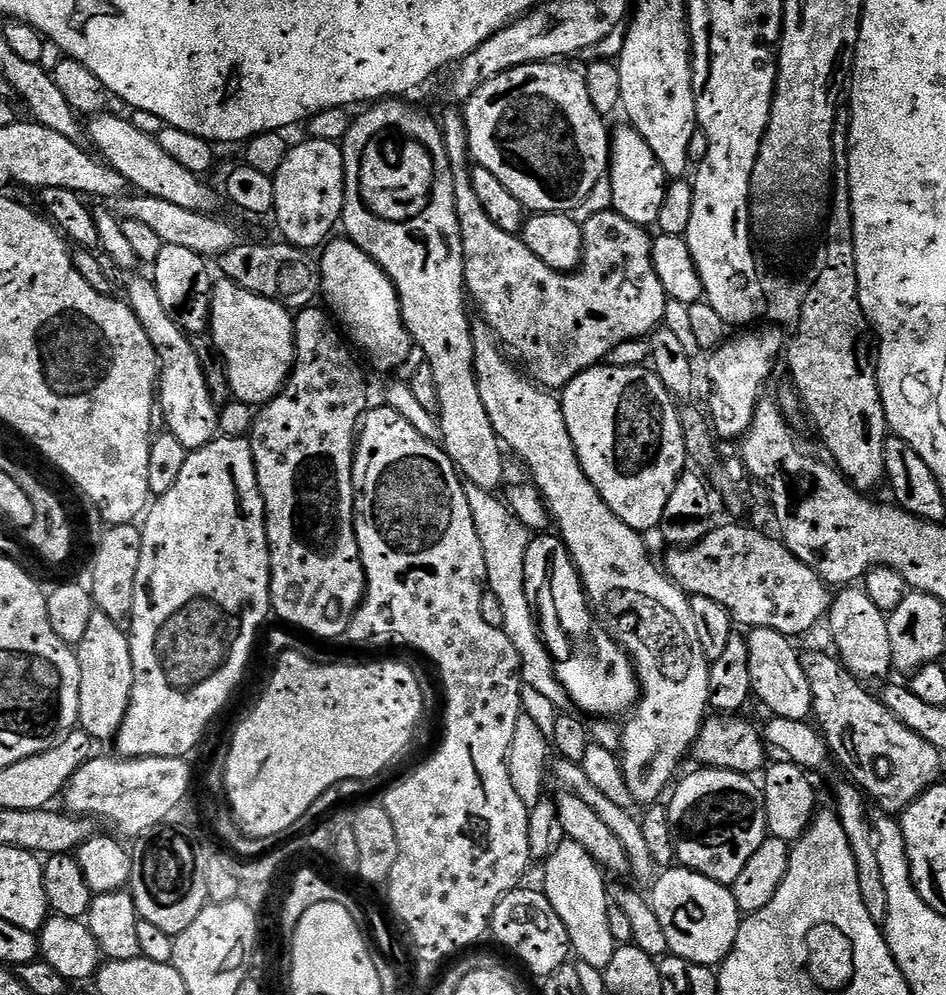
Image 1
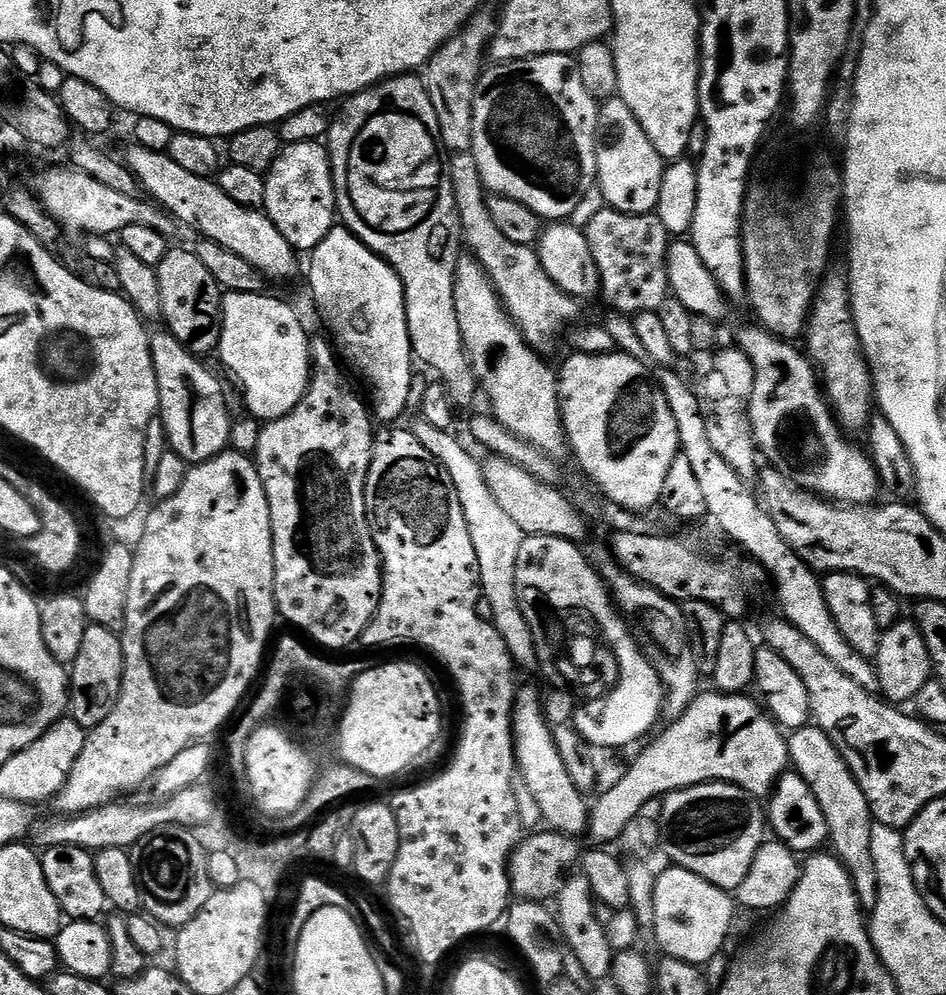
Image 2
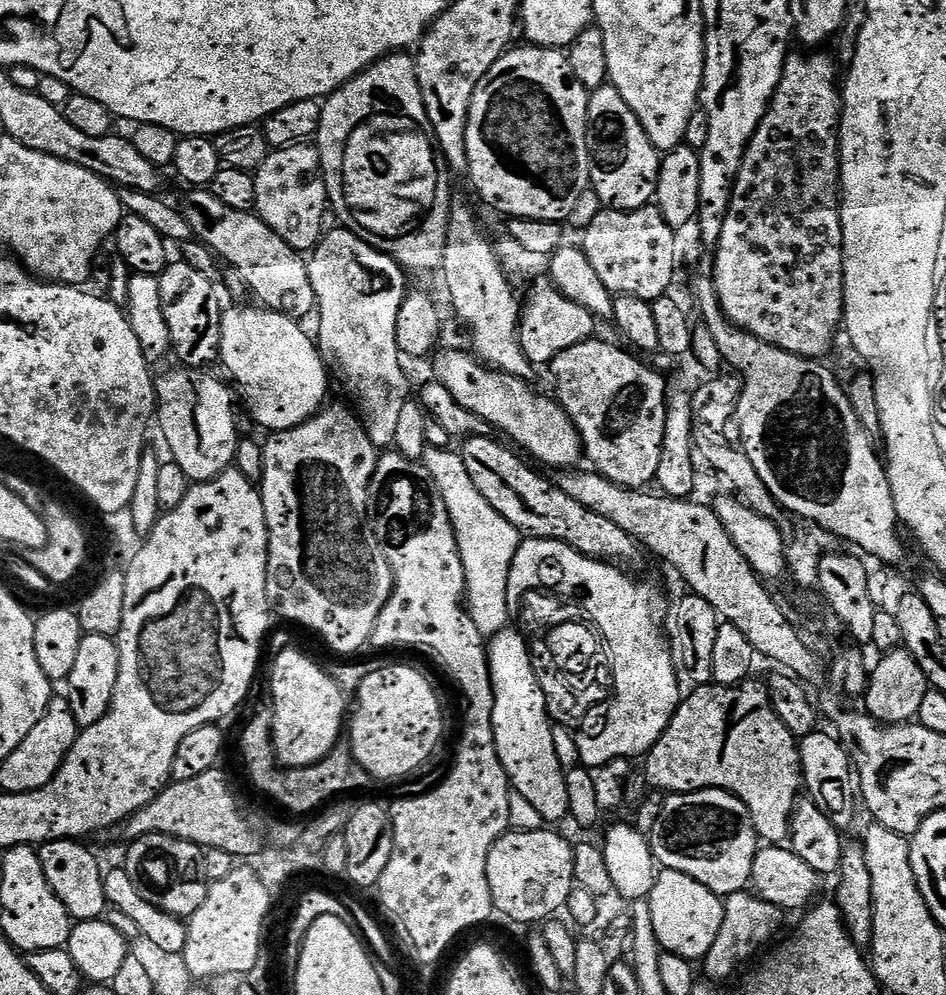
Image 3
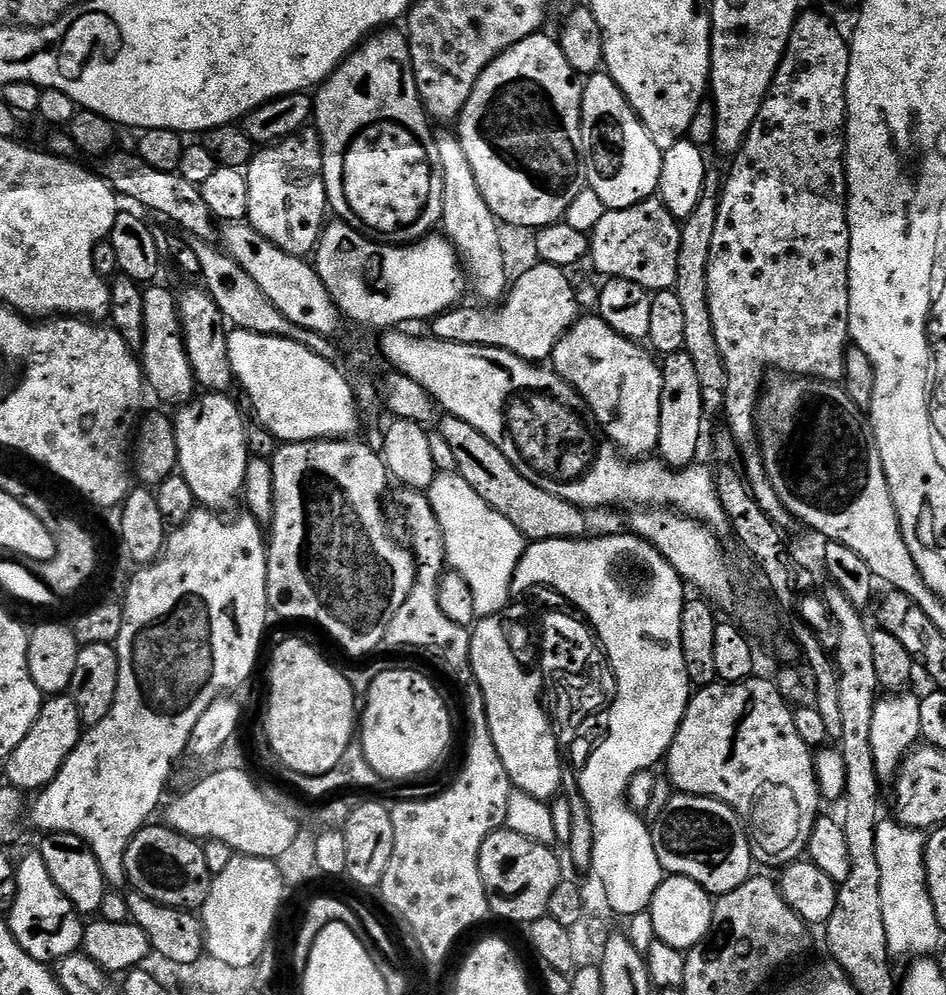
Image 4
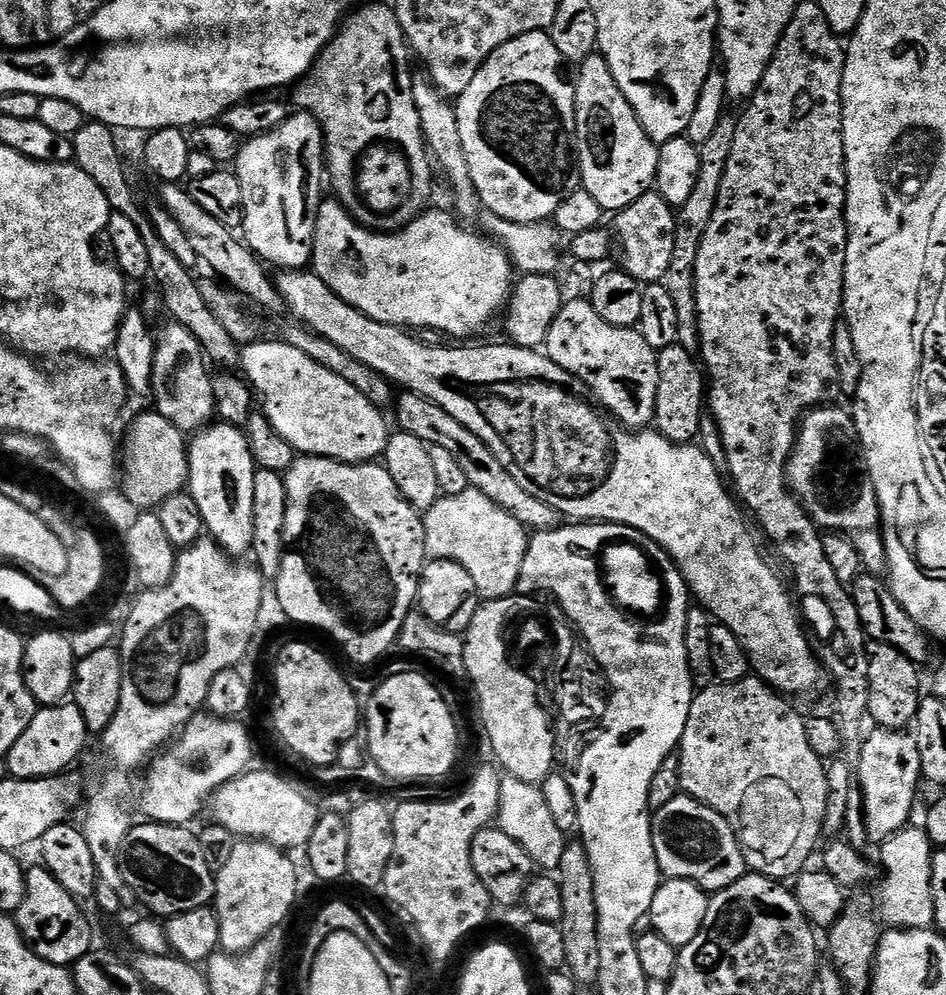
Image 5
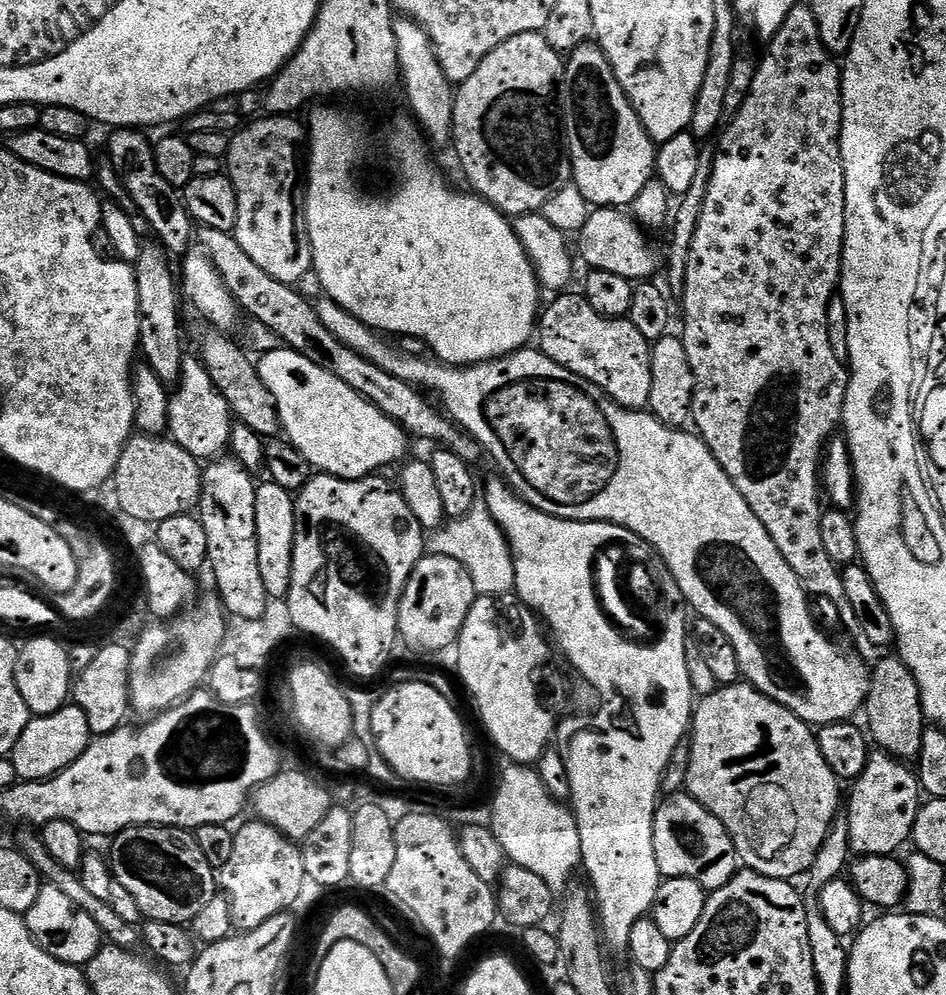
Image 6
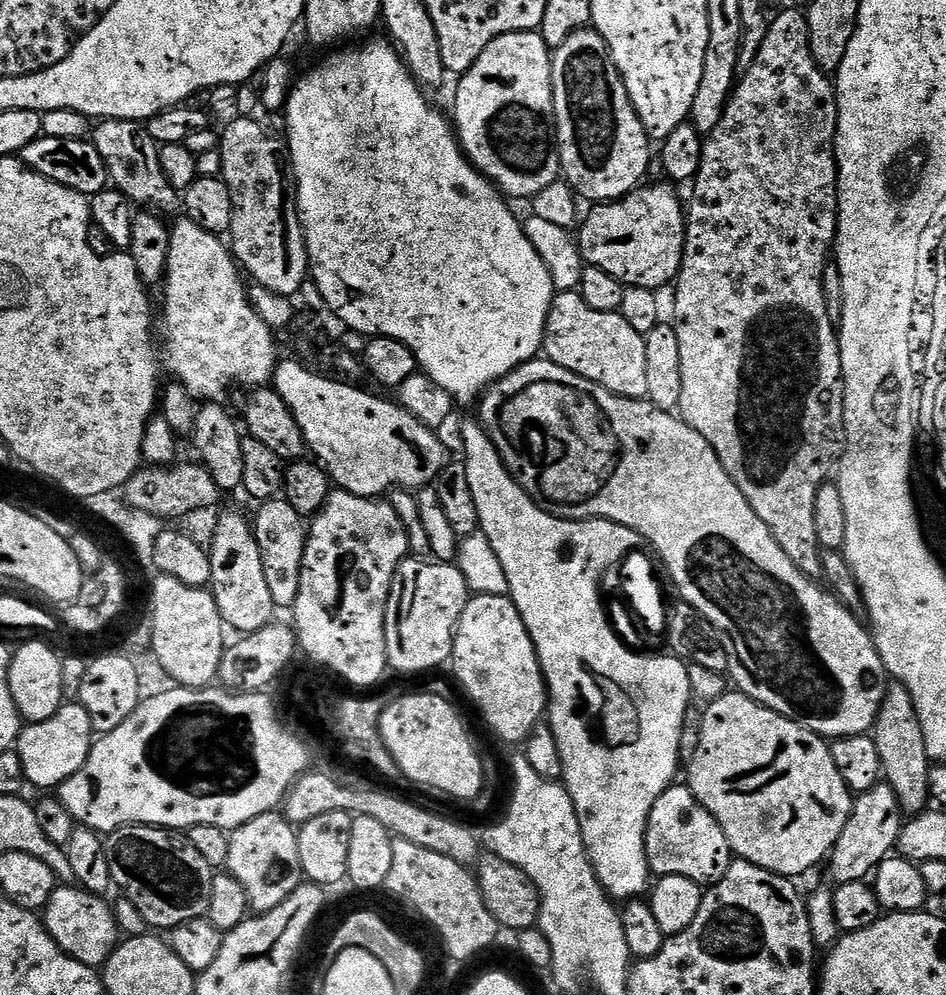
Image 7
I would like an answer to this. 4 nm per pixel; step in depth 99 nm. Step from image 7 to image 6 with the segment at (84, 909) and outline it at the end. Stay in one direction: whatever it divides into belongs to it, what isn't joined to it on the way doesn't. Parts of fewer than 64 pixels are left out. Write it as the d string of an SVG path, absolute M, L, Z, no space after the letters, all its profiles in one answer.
M45 883L41 887L34 906L30 906L30 910L26 913L26 919L30 934L36 939L38 946L42 946L46 954L67 964L88 965L94 958L94 954L98 954L105 943L104 936L98 928L98 922L94 922L90 914L74 906L74 902L70 902L70 898L66 898L66 894L58 890L58 886L50 883Z

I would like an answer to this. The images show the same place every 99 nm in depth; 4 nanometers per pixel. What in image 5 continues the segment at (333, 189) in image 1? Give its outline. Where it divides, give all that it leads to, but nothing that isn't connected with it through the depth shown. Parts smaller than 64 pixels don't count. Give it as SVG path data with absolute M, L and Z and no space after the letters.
M293 111L282 126L241 143L234 171L242 189L244 243L273 269L307 269L312 262L320 191L326 188L326 149L320 123L309 112Z

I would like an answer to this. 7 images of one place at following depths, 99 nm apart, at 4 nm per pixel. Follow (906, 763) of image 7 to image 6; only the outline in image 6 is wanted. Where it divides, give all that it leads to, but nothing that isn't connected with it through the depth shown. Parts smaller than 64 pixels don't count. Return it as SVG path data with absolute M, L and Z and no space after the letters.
M884 654L880 661L871 665L872 685L868 691L868 724L866 732L871 743L881 752L895 756L898 760L912 762L922 750L922 738L926 727L926 717L922 706L922 694L914 674L900 660L899 655Z

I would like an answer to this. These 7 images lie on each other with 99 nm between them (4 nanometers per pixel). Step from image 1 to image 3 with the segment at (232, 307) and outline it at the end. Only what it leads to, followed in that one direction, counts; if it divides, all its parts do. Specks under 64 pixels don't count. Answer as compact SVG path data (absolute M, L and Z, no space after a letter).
M255 306L256 308L231 308L225 311L222 318L222 342L220 343L220 360L222 364L228 367L228 372L244 387L244 392L248 395L248 404L252 407L252 416L261 424L262 427L268 428L269 433L281 432L282 430L290 430L299 424L305 424L310 417L315 416L321 408L325 407L328 396L328 380L330 381L330 372L326 367L324 360L320 357L320 349L317 341L312 340L306 333L300 329L301 325L293 320L291 316L283 316L281 312L271 312L269 308L263 306Z

